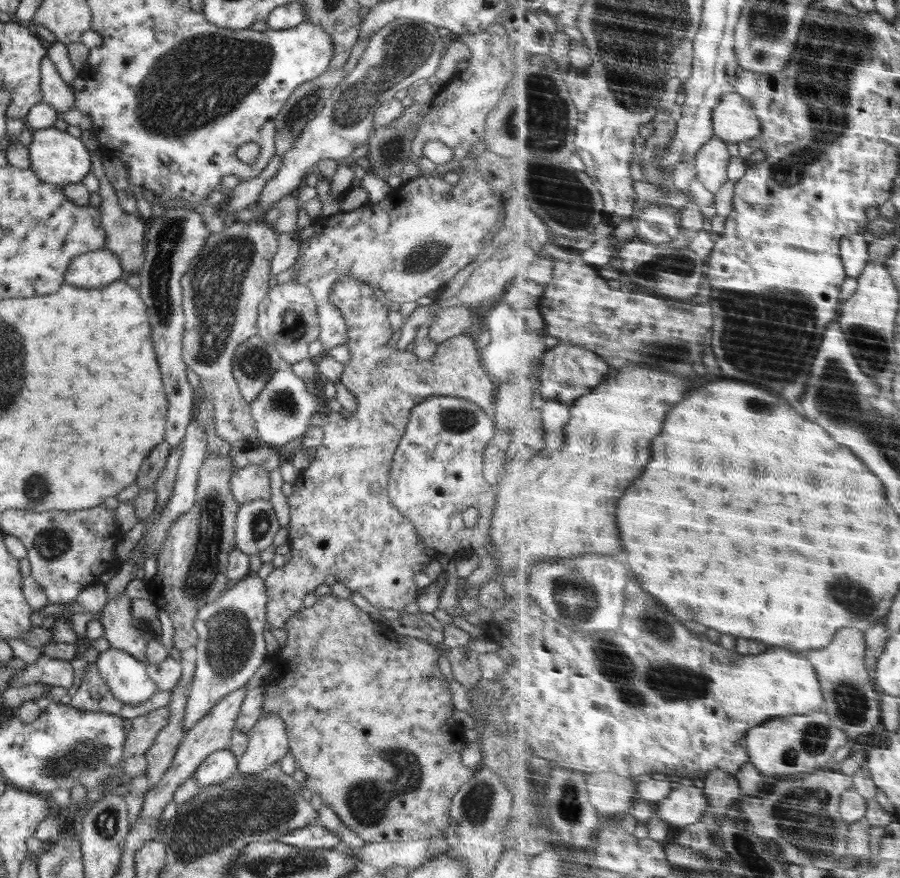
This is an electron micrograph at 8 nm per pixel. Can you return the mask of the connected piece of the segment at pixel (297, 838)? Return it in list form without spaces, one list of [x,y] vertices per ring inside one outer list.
[[[312,824],[287,832],[285,835],[279,836],[277,841],[308,849],[334,849],[343,846],[338,839],[338,834],[328,831],[321,824]]]

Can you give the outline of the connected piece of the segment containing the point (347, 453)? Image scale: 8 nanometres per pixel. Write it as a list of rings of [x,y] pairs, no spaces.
[[[342,278],[338,280],[337,283],[333,284],[333,290],[330,293],[329,301],[333,302],[342,313],[344,320],[346,321],[347,326],[347,340],[349,340],[345,345],[348,347],[350,353],[350,360],[344,364],[344,372],[340,375],[339,380],[341,383],[356,397],[358,408],[349,413],[339,413],[331,412],[328,416],[315,415],[310,418],[311,426],[320,427],[323,430],[323,439],[319,447],[316,447],[316,453],[314,458],[311,459],[310,465],[305,470],[301,470],[297,476],[296,482],[293,484],[292,493],[287,496],[287,502],[290,509],[290,521],[287,525],[289,532],[289,541],[288,549],[290,550],[290,560],[282,567],[274,567],[272,573],[270,573],[266,579],[264,579],[266,594],[268,595],[268,600],[266,604],[266,618],[269,627],[272,629],[285,628],[286,622],[291,618],[300,613],[303,608],[304,596],[309,592],[315,592],[315,590],[326,582],[326,576],[334,574],[338,582],[342,582],[351,592],[358,592],[368,600],[368,602],[376,607],[379,610],[382,609],[392,609],[392,610],[404,610],[406,607],[411,606],[412,603],[415,603],[417,600],[419,602],[419,607],[421,613],[432,613],[434,618],[438,621],[440,627],[453,624],[453,614],[449,610],[444,608],[436,608],[439,603],[439,595],[441,592],[444,592],[443,587],[446,586],[447,575],[446,572],[441,572],[436,580],[430,584],[429,588],[426,588],[426,592],[421,594],[421,598],[418,599],[416,596],[418,594],[419,587],[414,582],[414,574],[418,570],[423,571],[424,564],[428,564],[433,558],[436,557],[436,552],[434,552],[430,547],[427,547],[422,539],[417,535],[415,526],[409,522],[409,520],[391,503],[390,497],[387,493],[387,484],[389,483],[389,474],[391,471],[393,456],[397,446],[399,445],[402,435],[406,432],[405,428],[409,421],[409,416],[411,411],[414,409],[414,406],[419,402],[422,402],[425,398],[429,396],[455,396],[462,397],[463,399],[469,400],[474,404],[477,404],[482,408],[483,412],[490,417],[495,422],[495,391],[496,384],[495,380],[486,372],[486,369],[482,366],[481,359],[479,356],[479,348],[475,341],[475,337],[468,337],[464,334],[453,336],[451,339],[445,340],[443,343],[438,343],[436,347],[436,352],[430,360],[418,360],[417,356],[409,350],[400,350],[396,346],[391,347],[388,345],[388,340],[390,340],[393,330],[390,327],[390,321],[388,320],[388,304],[381,303],[378,299],[374,297],[373,290],[360,280],[354,280],[351,278]]]

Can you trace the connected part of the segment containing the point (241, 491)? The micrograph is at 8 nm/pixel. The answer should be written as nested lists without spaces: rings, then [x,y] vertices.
[[[256,464],[234,469],[230,488],[239,506],[245,502],[265,498],[271,502],[272,474]]]

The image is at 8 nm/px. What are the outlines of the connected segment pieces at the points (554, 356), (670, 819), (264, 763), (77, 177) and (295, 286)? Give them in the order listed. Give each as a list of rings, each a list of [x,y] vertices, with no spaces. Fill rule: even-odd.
[[[554,342],[554,344],[551,343],[551,348],[548,353],[543,353],[545,355],[544,361],[542,363],[542,373],[540,376],[540,396],[542,401],[546,400],[555,400],[560,401],[568,404],[575,404],[578,399],[581,399],[583,396],[589,395],[596,387],[600,386],[613,372],[611,366],[604,360],[603,356],[600,356],[599,354],[596,354],[593,350],[588,350],[587,348],[584,348],[583,346],[574,346],[573,344],[564,344],[561,343],[560,346],[558,346],[557,342]]]
[[[677,785],[670,797],[653,806],[654,813],[664,818],[675,831],[704,822],[710,801],[705,788]]]
[[[264,712],[247,737],[247,750],[237,761],[239,774],[258,774],[289,752],[286,725],[275,712]]]
[[[49,127],[33,130],[33,140],[28,146],[30,167],[34,175],[48,184],[66,186],[65,184],[80,183],[86,175],[91,173],[90,151],[79,138],[70,136],[66,131]]]
[[[289,281],[269,288],[265,299],[259,304],[258,314],[257,332],[262,340],[279,352],[283,364],[295,365],[301,360],[312,359],[308,353],[308,344],[318,340],[320,325],[317,306],[307,286]]]

